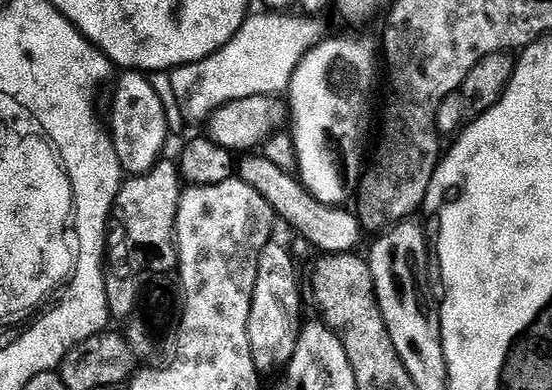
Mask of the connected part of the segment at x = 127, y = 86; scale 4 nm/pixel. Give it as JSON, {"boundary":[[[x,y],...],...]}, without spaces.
{"boundary":[[[123,72],[119,78],[119,87],[111,98],[111,143],[115,146],[117,160],[128,175],[148,174],[164,157],[163,149],[167,146],[167,110],[163,107],[163,98],[155,91],[148,75],[143,72]]]}

